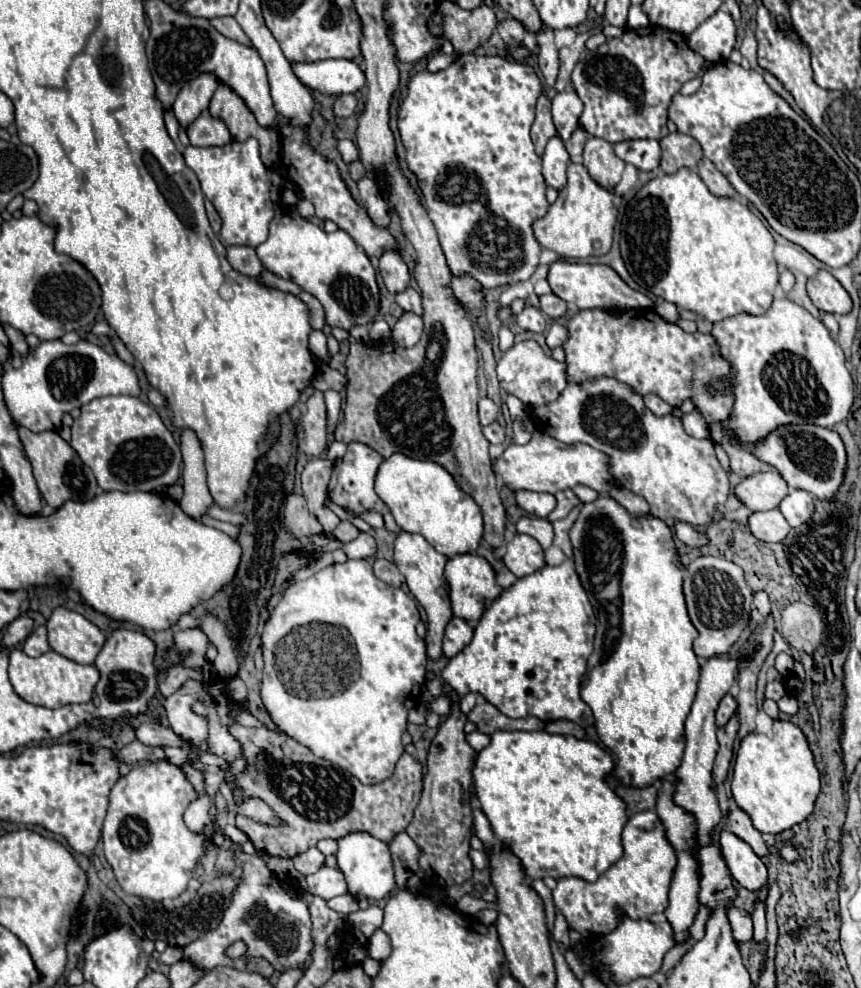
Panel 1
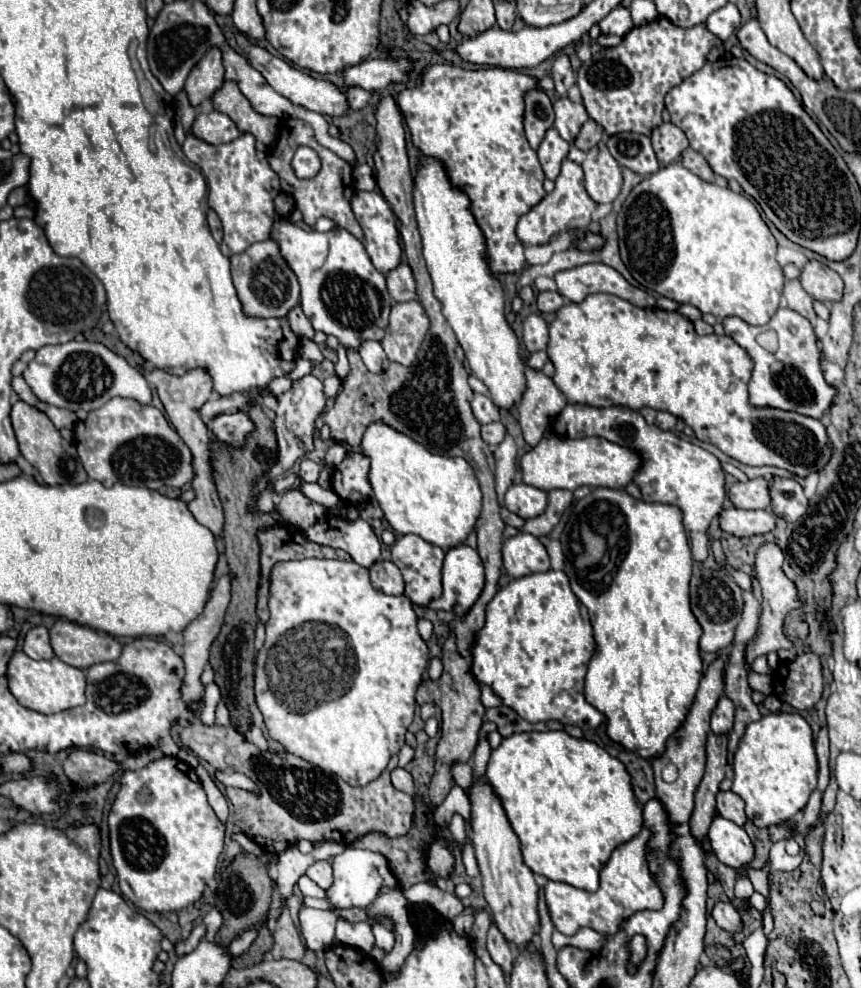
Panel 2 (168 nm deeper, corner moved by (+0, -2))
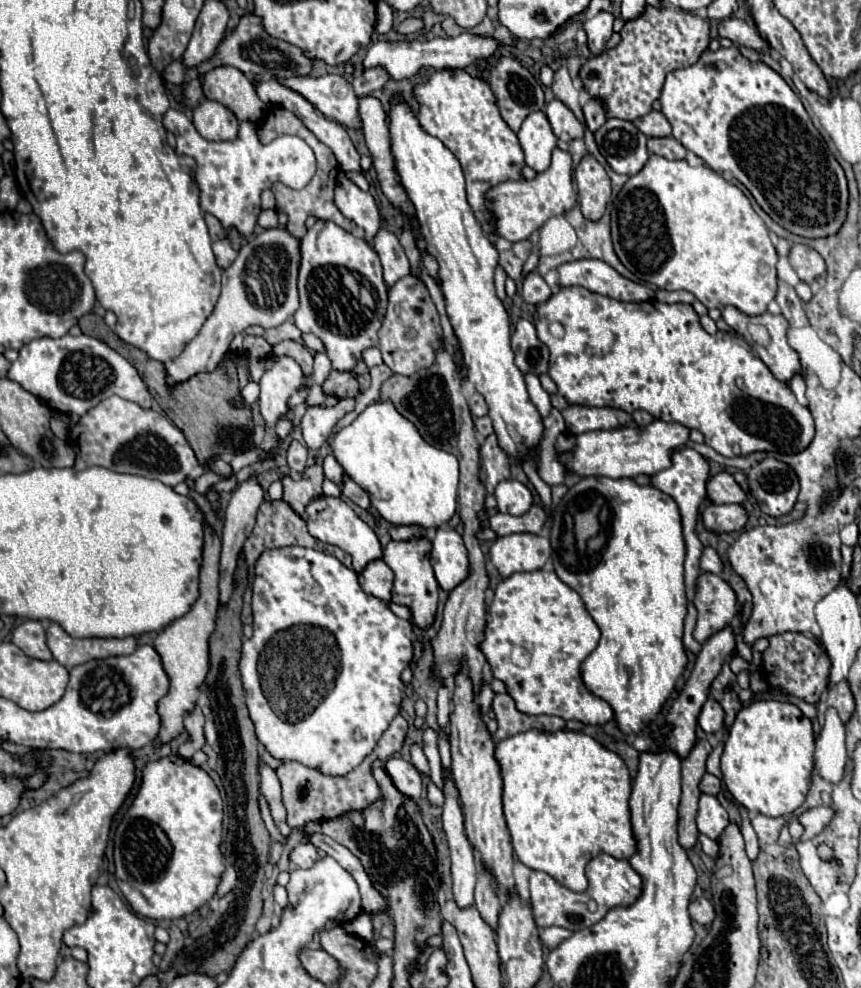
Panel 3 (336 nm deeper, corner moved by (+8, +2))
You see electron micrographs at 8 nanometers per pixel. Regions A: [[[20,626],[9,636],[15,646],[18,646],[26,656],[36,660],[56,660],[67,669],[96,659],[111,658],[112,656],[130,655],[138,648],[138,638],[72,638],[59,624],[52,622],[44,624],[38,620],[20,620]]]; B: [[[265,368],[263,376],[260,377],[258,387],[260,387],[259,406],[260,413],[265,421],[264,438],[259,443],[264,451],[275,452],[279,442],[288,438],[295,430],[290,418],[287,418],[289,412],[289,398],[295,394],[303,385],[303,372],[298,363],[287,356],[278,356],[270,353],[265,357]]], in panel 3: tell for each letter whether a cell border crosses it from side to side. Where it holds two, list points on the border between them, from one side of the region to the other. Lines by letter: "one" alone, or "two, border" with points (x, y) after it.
A: two, border (46, 626), (44, 629), (45, 644), (53, 658)
B: two, border (286, 415), (282, 416), (274, 426), (275, 436), (279, 441)

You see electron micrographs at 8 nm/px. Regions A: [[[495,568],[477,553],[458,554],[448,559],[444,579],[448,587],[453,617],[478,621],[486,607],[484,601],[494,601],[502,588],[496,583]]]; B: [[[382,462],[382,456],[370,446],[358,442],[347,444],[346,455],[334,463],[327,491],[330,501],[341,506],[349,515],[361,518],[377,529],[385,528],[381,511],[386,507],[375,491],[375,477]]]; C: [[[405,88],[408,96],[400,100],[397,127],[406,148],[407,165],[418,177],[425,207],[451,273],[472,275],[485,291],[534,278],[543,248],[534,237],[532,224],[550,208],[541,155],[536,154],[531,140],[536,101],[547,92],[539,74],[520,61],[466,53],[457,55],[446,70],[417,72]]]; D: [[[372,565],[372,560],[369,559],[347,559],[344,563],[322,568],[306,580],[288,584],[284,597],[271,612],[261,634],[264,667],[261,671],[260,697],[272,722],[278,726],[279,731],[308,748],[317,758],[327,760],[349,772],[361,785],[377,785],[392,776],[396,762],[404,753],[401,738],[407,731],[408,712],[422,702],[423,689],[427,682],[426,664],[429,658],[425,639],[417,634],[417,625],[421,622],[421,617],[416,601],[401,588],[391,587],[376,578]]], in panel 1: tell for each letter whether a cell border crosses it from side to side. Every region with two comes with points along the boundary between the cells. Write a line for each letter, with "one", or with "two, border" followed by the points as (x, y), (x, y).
A: one
B: two, border (344, 508), (355, 512), (363, 512), (370, 509), (380, 512)
C: one
D: one

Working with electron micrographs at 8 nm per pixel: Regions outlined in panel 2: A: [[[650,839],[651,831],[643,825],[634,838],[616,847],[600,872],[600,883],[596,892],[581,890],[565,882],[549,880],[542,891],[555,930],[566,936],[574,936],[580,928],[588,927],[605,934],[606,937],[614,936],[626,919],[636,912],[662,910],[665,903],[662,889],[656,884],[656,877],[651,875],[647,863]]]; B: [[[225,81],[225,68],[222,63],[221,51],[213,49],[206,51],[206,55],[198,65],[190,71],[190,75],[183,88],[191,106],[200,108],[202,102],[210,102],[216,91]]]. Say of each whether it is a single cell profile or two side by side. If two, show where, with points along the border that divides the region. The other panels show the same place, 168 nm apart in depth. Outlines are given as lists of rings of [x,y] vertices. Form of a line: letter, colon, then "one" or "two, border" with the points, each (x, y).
A: one
B: one

